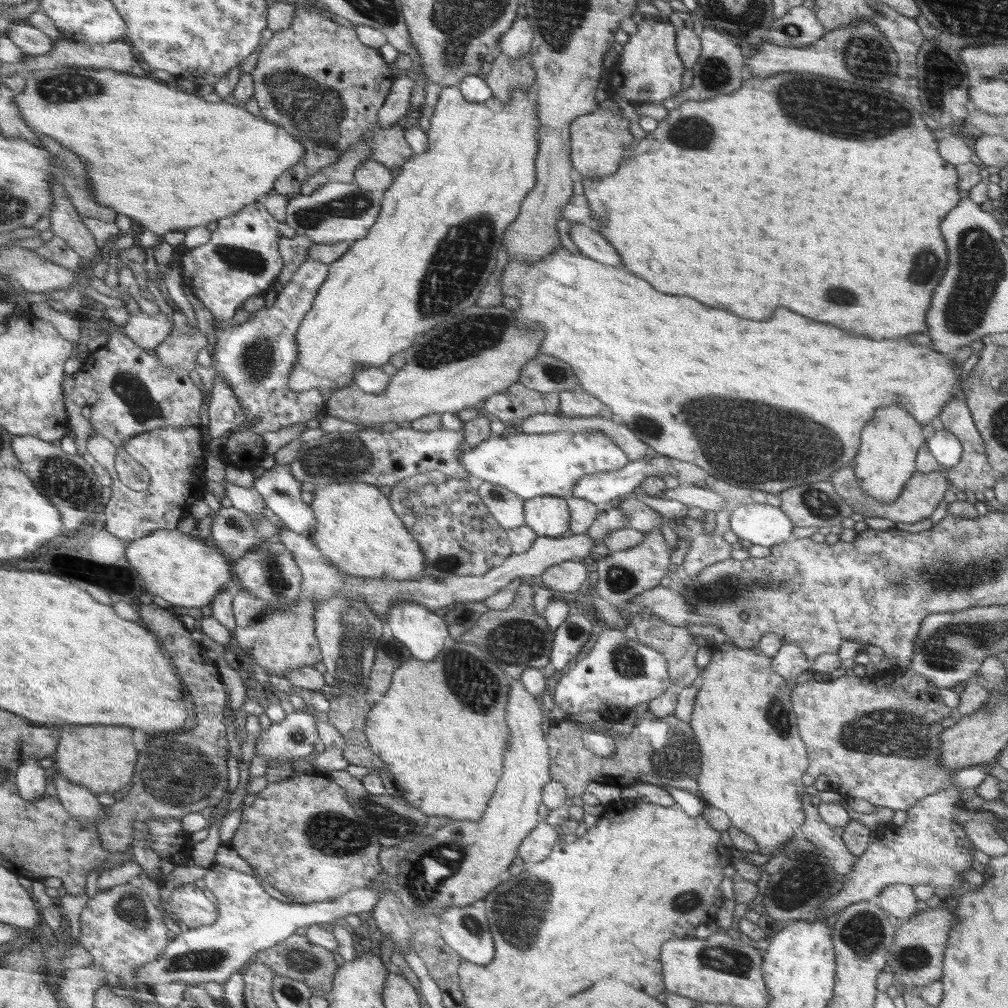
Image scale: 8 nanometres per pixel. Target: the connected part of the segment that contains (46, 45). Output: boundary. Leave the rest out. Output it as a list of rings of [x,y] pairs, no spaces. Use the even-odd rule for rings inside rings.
[[[26,21],[7,28],[7,34],[28,55],[45,55],[55,49],[56,40]]]

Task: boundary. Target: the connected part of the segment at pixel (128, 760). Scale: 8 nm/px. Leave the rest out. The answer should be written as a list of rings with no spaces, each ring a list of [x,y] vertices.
[[[66,725],[57,754],[60,774],[74,784],[90,788],[97,795],[120,795],[120,790],[130,785],[136,776],[136,764],[140,758],[140,752],[134,744],[134,728],[128,726]]]

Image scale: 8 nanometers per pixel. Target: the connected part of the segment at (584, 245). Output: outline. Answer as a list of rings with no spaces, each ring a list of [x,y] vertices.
[[[573,222],[568,234],[584,256],[600,261],[602,264],[622,266],[616,249],[586,222]]]

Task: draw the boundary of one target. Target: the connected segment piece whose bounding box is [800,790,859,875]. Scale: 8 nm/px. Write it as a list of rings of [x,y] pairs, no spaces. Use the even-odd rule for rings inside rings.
[[[810,790],[804,798],[805,823],[802,824],[802,833],[818,850],[819,853],[830,859],[833,869],[847,875],[853,870],[853,864],[859,859],[854,856],[845,845],[843,837],[834,832],[831,825],[826,825],[820,819],[820,797]]]

